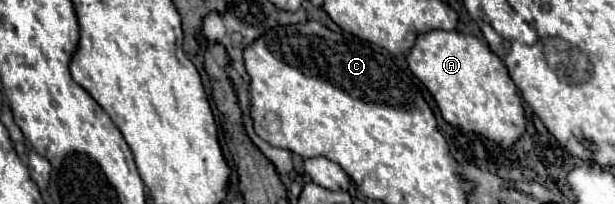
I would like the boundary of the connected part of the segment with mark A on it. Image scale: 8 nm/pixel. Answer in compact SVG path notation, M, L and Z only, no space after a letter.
M427 31L425 35L419 35L415 39L415 45L407 53L407 65L411 73L429 89L443 119L449 125L479 133L503 147L511 147L525 131L525 113L523 113L515 83L507 75L503 61L477 37L465 35L459 31Z

